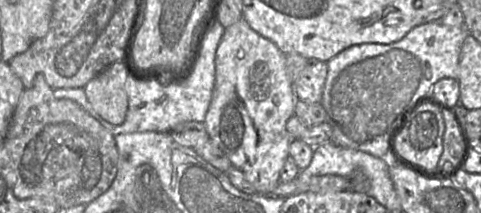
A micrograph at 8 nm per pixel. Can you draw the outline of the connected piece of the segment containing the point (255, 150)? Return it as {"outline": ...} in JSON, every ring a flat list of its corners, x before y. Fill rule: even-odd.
{"outline":[[242,17,232,26,225,29,225,33,217,48,215,57,215,86,212,100,207,111,204,124,206,131,212,141,213,146,219,150,231,163,232,167,242,172,246,182,253,187,254,192,258,194,271,194,280,183,280,172,289,156,289,145,293,140,286,129,287,121,294,114,297,98,294,92,294,85,289,78,286,68,286,53,284,53,273,41,253,30]]}

